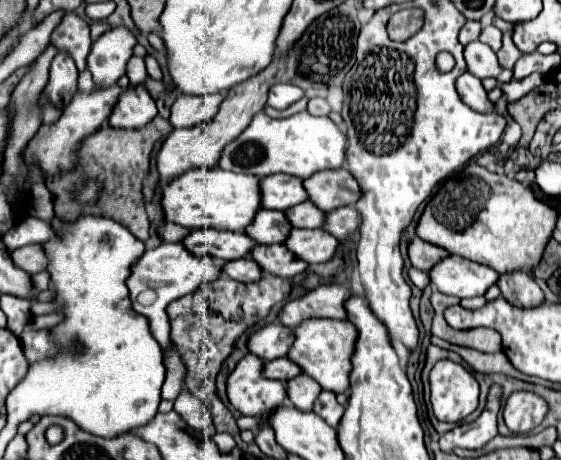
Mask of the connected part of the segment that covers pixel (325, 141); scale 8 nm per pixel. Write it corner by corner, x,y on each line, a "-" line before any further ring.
307,110
297,112
289,118
269,118
267,114
255,114
247,130
227,146
219,160
219,168
231,172
243,172
253,176
271,176
271,174
295,174
309,178
321,170
341,168
345,162
345,144
347,136
329,116
313,116

